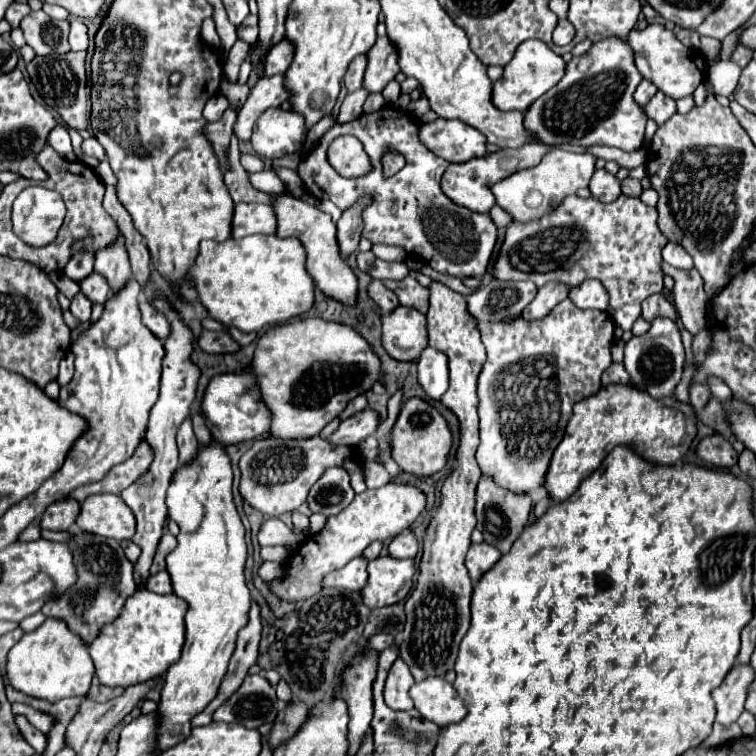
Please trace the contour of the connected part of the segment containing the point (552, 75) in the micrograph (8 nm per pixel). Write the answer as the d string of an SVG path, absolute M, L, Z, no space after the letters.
M525 40L521 48L517 48L513 60L505 66L503 78L493 86L493 104L499 110L521 110L525 112L539 96L551 90L565 74L565 62L561 56L553 54L549 46L541 40Z

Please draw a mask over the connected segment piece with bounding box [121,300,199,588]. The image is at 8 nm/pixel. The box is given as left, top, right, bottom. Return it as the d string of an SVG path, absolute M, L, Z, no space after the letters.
M157 300L153 302L153 306L157 310L161 310L169 322L171 322L171 336L165 340L165 360L163 360L163 376L161 376L161 390L159 390L159 398L157 404L151 408L151 416L149 416L149 430L145 432L147 442L151 444L153 452L155 452L155 460L149 468L149 472L145 476L141 476L133 486L129 486L121 498L123 502L131 508L131 512L137 518L137 532L131 538L139 548L141 548L141 556L135 562L135 584L139 588L145 588L147 580L149 580L149 568L157 550L157 544L163 536L163 528L167 522L167 508L165 508L165 492L169 488L169 480L173 478L173 472L177 472L179 468L179 460L177 460L177 444L175 444L175 434L177 434L177 424L181 424L181 420L185 420L185 416L189 416L189 406L195 398L195 388L197 388L197 378L199 378L199 368L191 362L191 340L193 334L187 330L187 326L183 326L177 318L177 314L163 302Z

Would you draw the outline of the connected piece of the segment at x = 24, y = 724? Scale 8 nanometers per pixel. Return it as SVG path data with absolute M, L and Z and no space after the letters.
M17 716L15 718L15 722L17 722L17 728L21 730L21 734L23 734L23 738L35 748L35 752L37 754L41 754L41 752L45 752L45 744L47 744L47 736L43 734L43 732L39 732L37 728L33 728L23 716Z

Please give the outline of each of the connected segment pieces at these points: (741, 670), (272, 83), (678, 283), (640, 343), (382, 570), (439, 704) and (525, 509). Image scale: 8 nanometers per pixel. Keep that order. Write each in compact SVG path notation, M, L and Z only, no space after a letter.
M733 666L725 680L713 690L713 700L717 704L717 722L721 726L729 726L737 722L743 712L743 704L749 692L749 686L755 678L751 666Z
M263 76L251 88L251 94L249 94L243 110L239 110L239 114L237 114L237 122L233 128L237 138L249 140L251 132L253 132L253 124L257 122L261 112L265 112L267 108L273 108L273 106L281 106L287 100L289 100L289 90L285 88L283 76L269 76L269 78Z
M663 266L665 274L673 276L675 286L673 286L673 300L679 310L679 318L683 326L691 332L697 334L705 328L707 324L707 312L709 312L709 298L703 290L703 280L695 268L689 272L681 272L679 268L673 266Z
M669 318L653 320L651 328L645 334L631 336L625 346L623 364L631 376L631 384L645 390L653 398L673 396L673 390L679 384L681 374L683 374L683 362L685 362L685 352L681 344L681 334L679 334L677 324Z
M379 556L367 566L367 586L361 596L369 608L383 608L403 600L413 586L415 560L397 560L393 556Z
M433 676L417 682L409 690L409 696L413 698L415 708L421 712L421 716L441 728L461 722L461 718L467 716L465 702L461 696L457 696L457 690L445 678Z
M481 478L477 486L477 504L475 504L475 516L477 516L477 530L483 534L487 544L493 544L501 554L507 554L511 544L517 540L525 524L529 522L531 514L531 498L529 496L517 496L503 488L499 488L491 478Z

